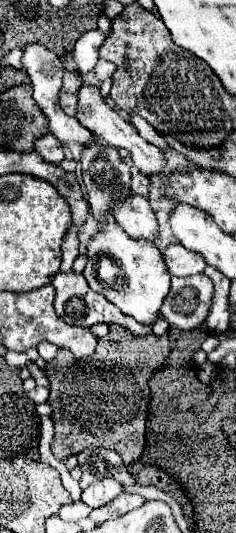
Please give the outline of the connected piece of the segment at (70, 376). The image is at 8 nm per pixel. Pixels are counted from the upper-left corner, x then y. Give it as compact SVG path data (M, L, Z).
M111 325L109 335L101 337L95 353L85 359L77 359L67 349L61 349L45 369L51 383L49 405L53 407L51 419L55 425L53 455L67 459L83 449L101 447L117 451L125 465L135 463L145 447L145 423L151 401L147 381L155 369L165 365L167 357L163 335L133 337L119 325Z

